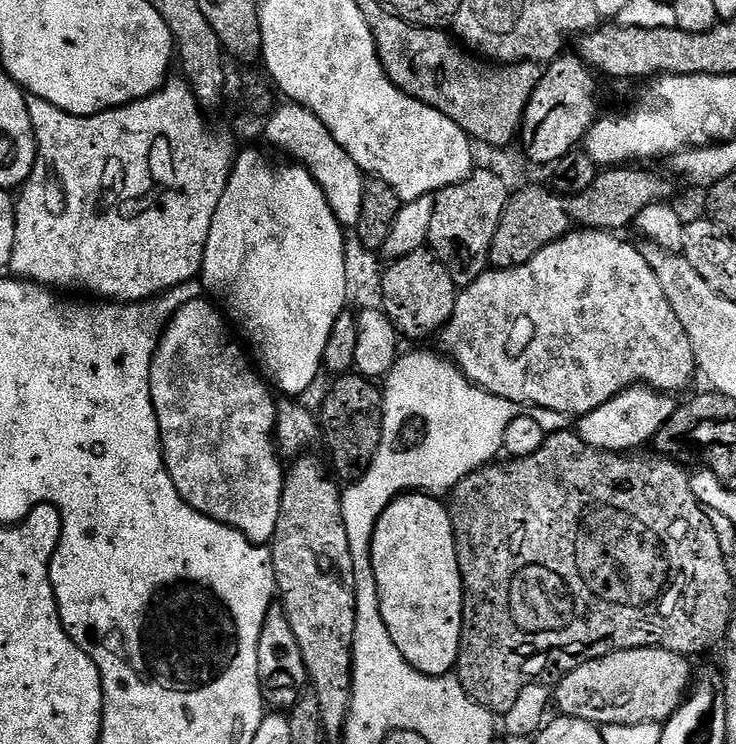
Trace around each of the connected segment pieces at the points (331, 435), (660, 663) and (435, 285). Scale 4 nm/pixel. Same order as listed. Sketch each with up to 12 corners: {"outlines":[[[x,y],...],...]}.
{"outlines":[[[340,374],[318,409],[341,481],[359,480],[382,442],[384,393]],[[665,648],[582,662],[555,711],[597,726],[663,725],[694,683]],[[427,247],[383,269],[401,337],[443,333],[458,289]]]}

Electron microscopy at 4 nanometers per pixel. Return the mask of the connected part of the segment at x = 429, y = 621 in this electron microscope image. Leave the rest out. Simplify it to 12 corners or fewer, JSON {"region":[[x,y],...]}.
{"region":[[437,497],[374,526],[382,622],[414,670],[460,657],[464,583]]}

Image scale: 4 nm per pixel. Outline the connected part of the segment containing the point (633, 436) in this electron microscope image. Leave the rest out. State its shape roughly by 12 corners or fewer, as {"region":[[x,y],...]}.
{"region":[[647,386],[575,421],[588,448],[635,453],[678,406]]}

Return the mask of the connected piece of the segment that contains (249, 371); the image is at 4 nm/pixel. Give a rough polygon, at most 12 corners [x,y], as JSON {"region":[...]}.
{"region":[[211,299],[152,356],[164,465],[267,545],[278,400]]}

